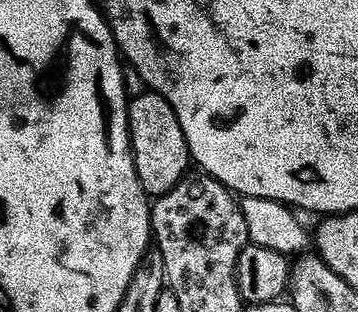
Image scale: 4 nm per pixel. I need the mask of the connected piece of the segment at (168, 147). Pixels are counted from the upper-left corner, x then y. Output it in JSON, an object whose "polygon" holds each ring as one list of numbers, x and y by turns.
{"polygon":[[141,90,134,100,130,99,127,111,133,161,145,195,156,198,167,194,191,168,187,138,183,138,183,126,179,126,179,118,175,118,175,110,171,110,169,103,152,90]]}

